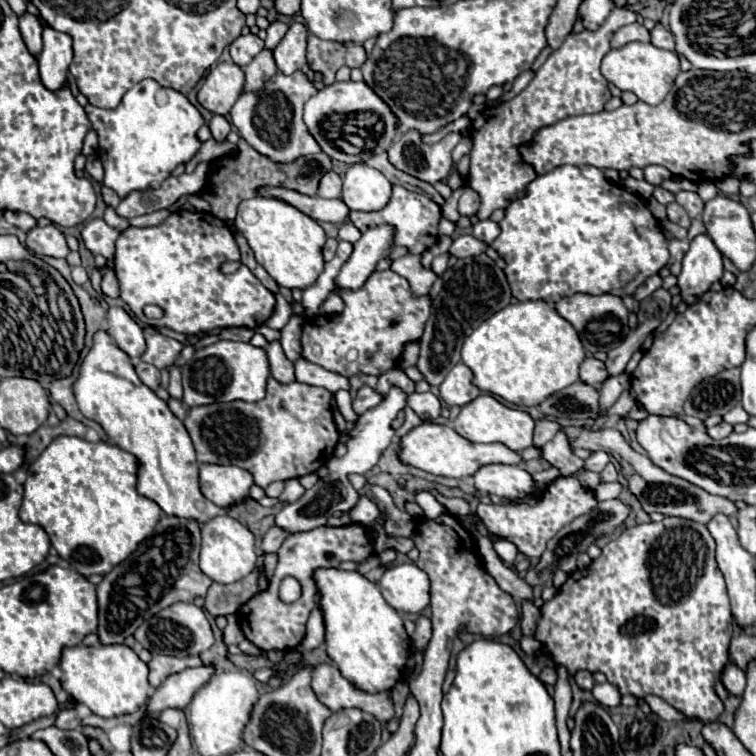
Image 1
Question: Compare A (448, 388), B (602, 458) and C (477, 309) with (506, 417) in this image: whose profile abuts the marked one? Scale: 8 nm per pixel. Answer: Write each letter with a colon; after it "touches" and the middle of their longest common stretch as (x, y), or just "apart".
A: touches (471, 400)
B: apart
C: apart

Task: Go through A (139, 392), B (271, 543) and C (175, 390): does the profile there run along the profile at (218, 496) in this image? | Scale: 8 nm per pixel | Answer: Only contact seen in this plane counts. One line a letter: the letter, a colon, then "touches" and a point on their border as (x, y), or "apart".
A: touches (205, 496)
B: apart
C: apart

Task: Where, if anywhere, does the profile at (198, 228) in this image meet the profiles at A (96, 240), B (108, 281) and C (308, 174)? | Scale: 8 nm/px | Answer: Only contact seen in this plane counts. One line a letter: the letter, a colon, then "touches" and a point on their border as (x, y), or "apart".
A: touches (114, 245)
B: touches (117, 281)
C: touches (217, 217)

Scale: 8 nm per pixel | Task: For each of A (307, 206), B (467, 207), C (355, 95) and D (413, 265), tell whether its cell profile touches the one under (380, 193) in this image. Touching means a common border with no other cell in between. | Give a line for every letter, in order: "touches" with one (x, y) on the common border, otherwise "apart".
A: touches (345, 204)
B: apart
C: touches (355, 163)
D: apart

